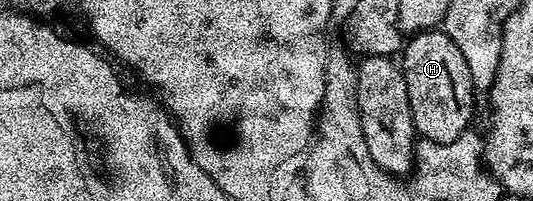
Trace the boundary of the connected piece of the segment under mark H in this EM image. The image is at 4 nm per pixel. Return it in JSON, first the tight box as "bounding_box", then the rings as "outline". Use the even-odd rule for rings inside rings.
{"bounding_box":[402,30,478,144],"outline":[[[443,30],[417,32],[403,45],[402,67],[406,78],[406,90],[410,94],[410,110],[414,118],[417,133],[425,141],[433,144],[453,144],[463,132],[469,131],[472,120],[472,107],[478,99],[470,78],[470,66],[466,66],[466,58],[462,58],[462,50],[454,46],[454,42]]]}

